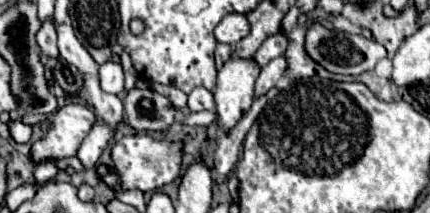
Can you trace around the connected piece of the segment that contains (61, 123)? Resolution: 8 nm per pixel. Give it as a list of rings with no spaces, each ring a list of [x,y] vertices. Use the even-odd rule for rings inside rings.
[[[77,102],[59,108],[45,134],[31,144],[31,160],[35,164],[47,162],[53,158],[69,158],[75,156],[83,138],[95,124],[95,114]]]

